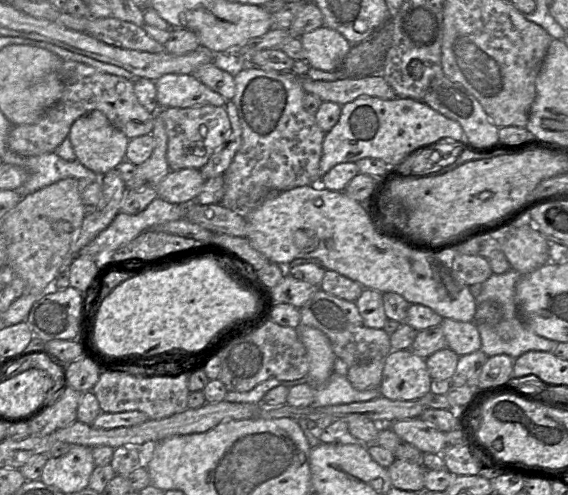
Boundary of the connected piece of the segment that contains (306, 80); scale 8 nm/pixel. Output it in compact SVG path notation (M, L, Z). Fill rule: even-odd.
M381 73L365 77L348 77L335 81L312 80L308 76L300 76L299 81L306 93L313 94L322 101L331 101L340 105L352 102L360 96L382 99L397 97Z

